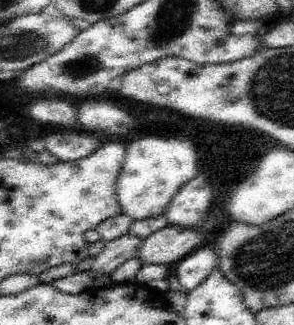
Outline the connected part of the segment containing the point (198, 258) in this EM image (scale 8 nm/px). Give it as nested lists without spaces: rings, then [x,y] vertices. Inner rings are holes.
[[[204,245],[174,267],[182,283],[181,292],[193,292],[220,266],[220,257],[211,245]]]

